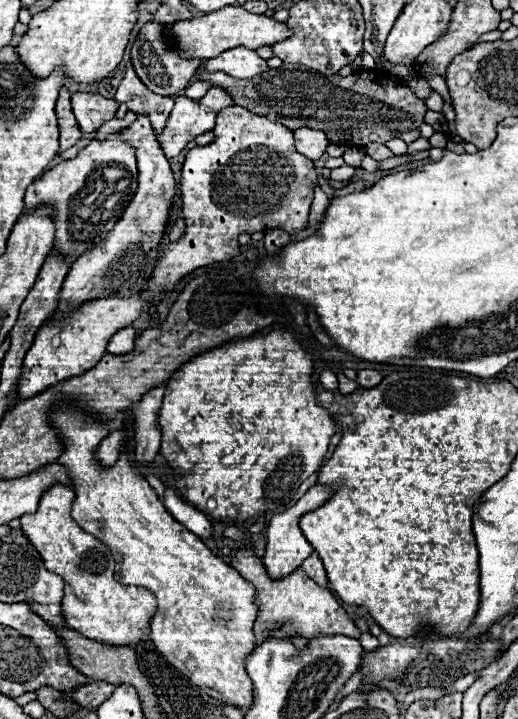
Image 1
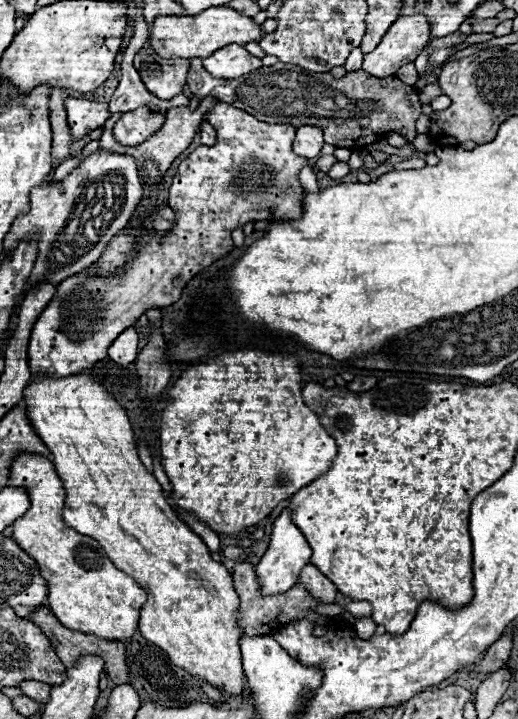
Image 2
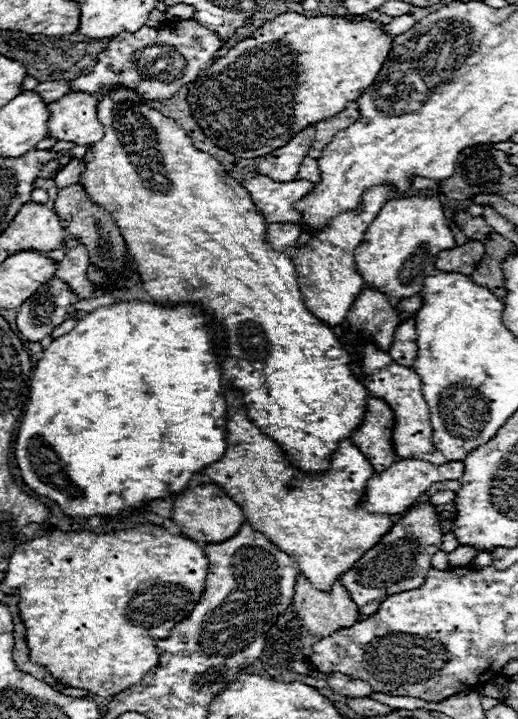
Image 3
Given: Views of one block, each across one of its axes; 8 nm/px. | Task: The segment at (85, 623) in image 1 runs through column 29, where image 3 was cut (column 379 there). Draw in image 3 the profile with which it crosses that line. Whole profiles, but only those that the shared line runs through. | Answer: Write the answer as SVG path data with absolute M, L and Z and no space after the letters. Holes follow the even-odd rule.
M228 388L224 396L228 404L228 448L220 460L204 468L204 474L224 488L242 508L246 522L254 530L268 536L272 544L298 564L314 588L330 590L332 582L338 580L346 568L352 568L354 562L392 528L390 516L370 514L358 508L366 482L374 476L374 468L350 440L340 440L338 450L330 456L332 464L326 474L302 474L286 460L282 448L248 420L242 394Z

